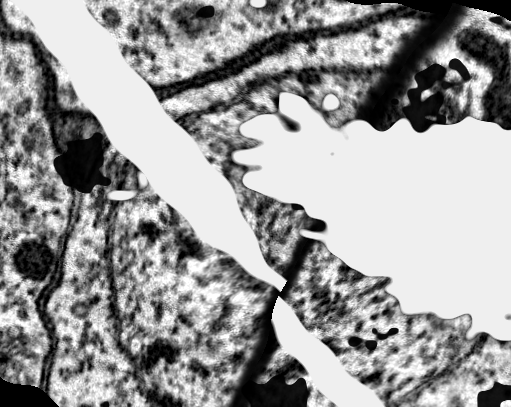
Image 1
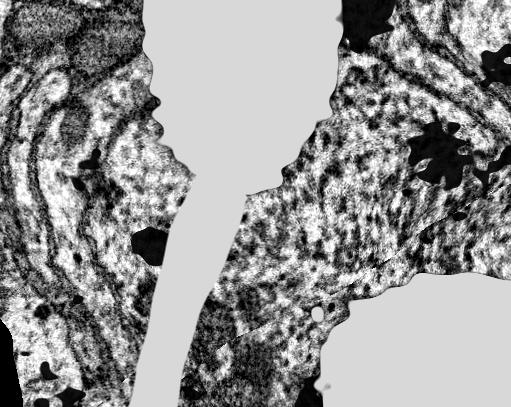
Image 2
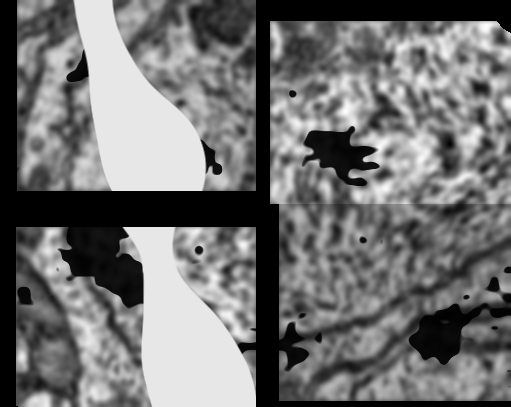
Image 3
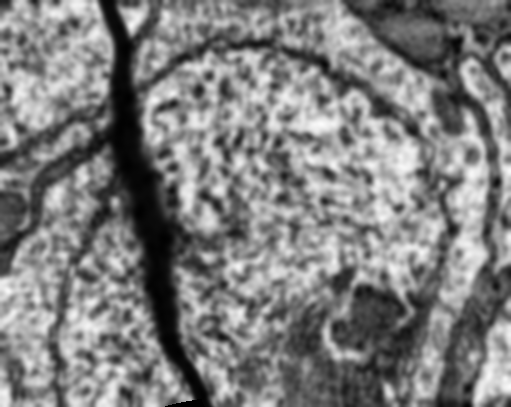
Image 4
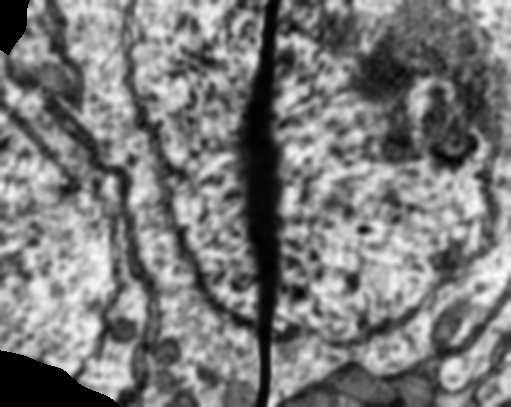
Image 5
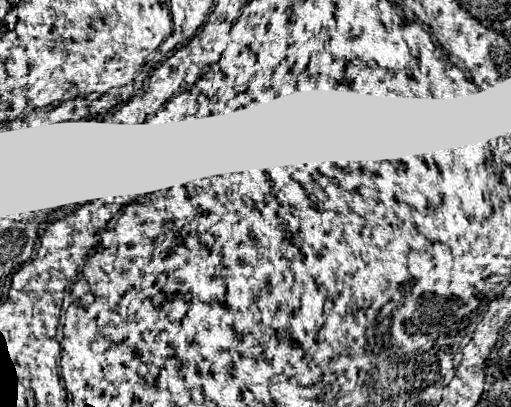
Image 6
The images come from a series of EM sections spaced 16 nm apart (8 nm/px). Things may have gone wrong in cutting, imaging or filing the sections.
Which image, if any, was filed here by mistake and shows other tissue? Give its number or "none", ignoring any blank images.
1

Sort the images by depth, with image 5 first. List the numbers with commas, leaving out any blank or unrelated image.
5, 2, 3, 4, 6

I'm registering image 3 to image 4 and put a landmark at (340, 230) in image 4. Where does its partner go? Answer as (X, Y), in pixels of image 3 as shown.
(243, 101)

